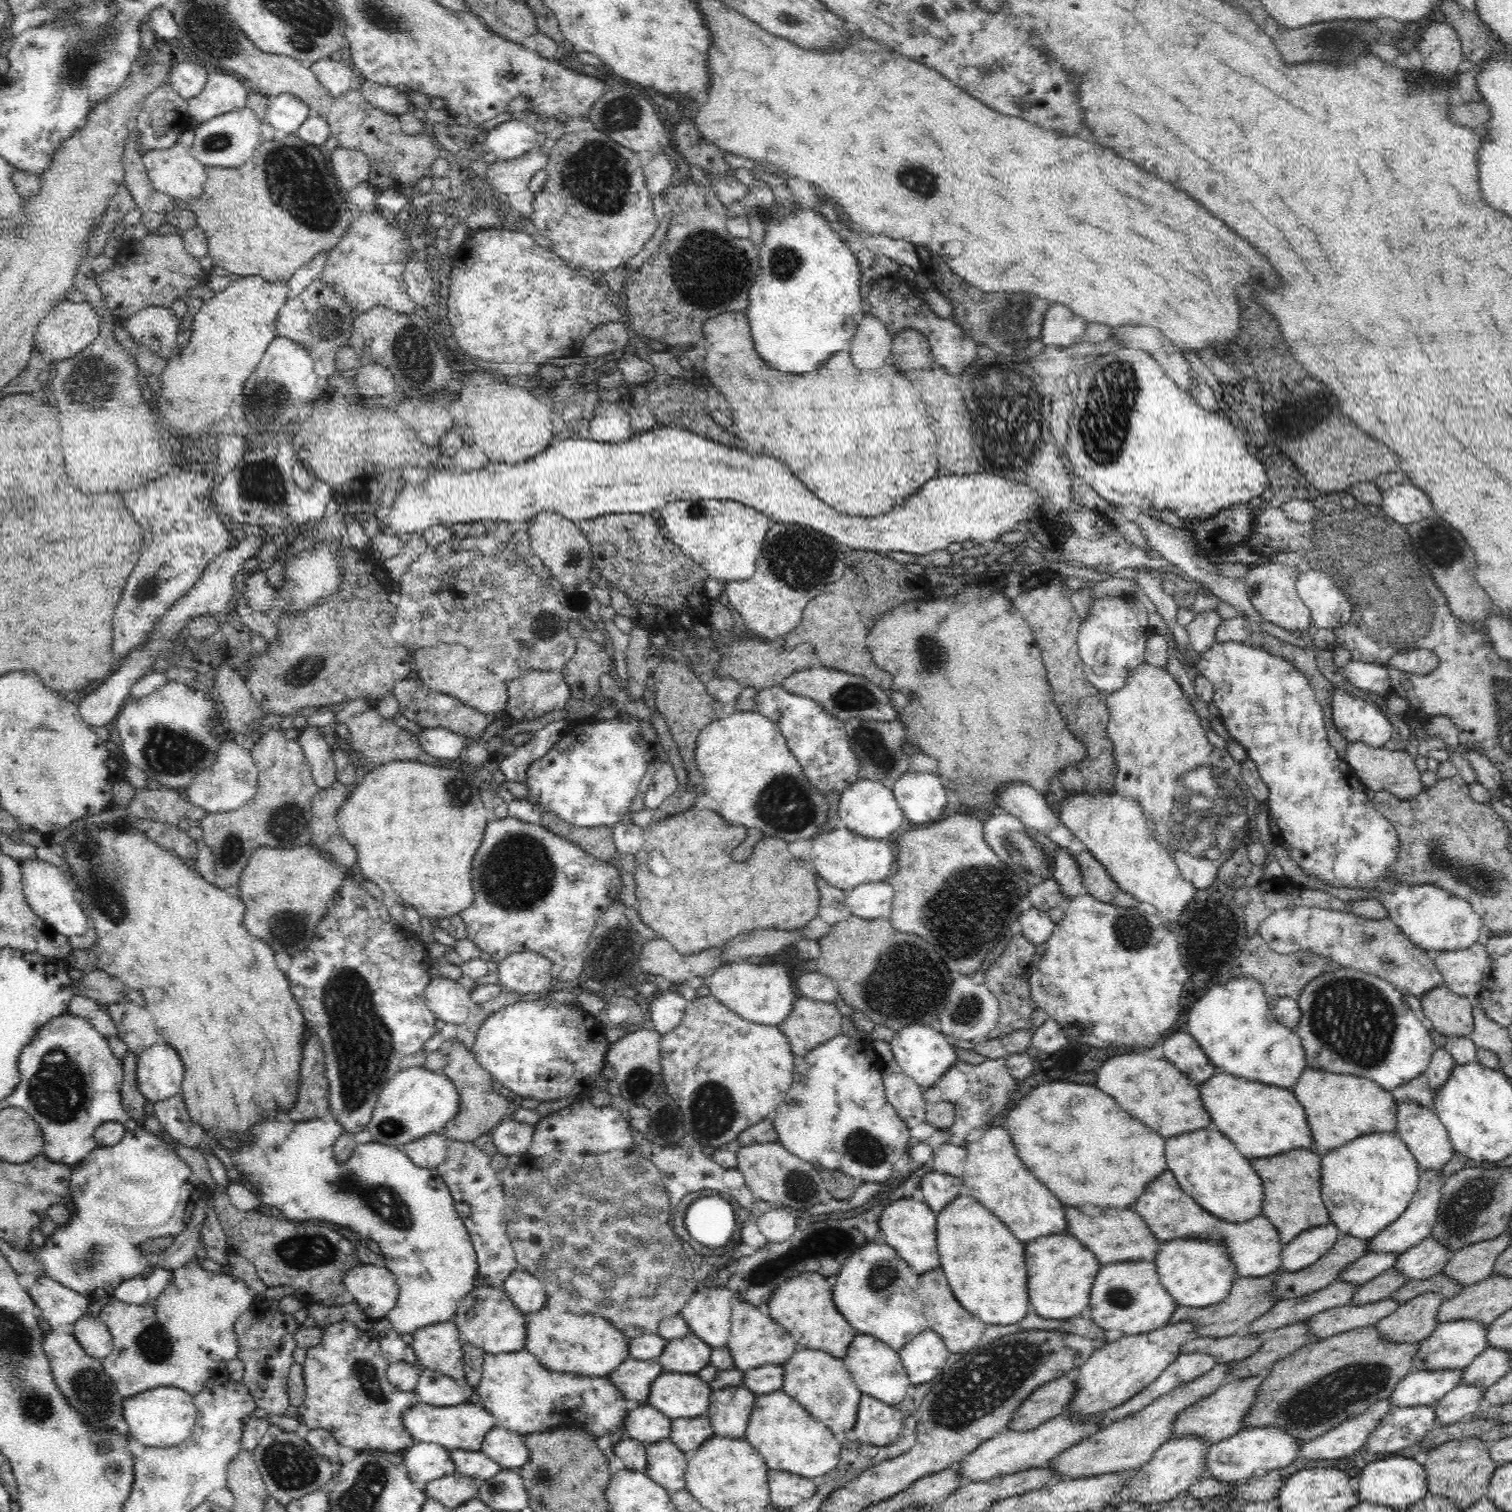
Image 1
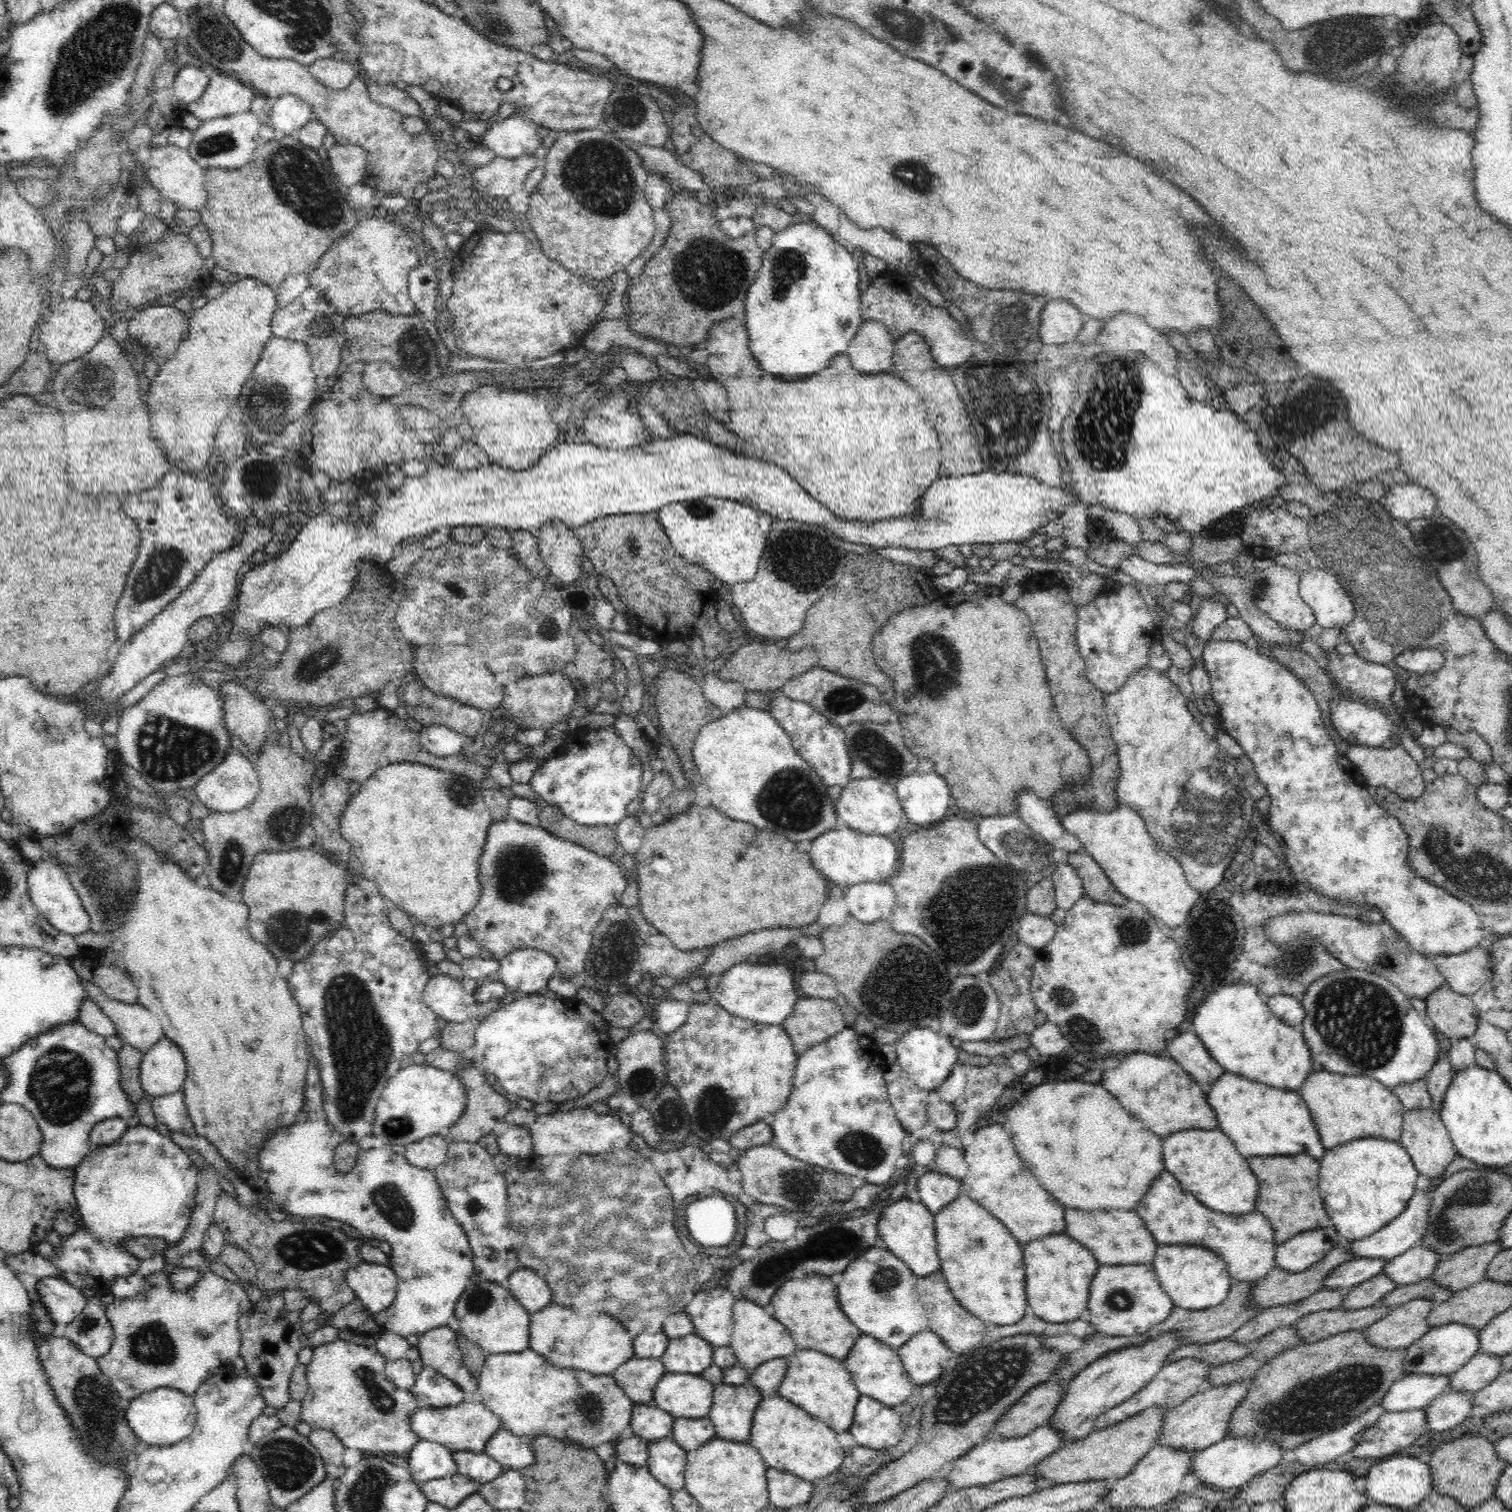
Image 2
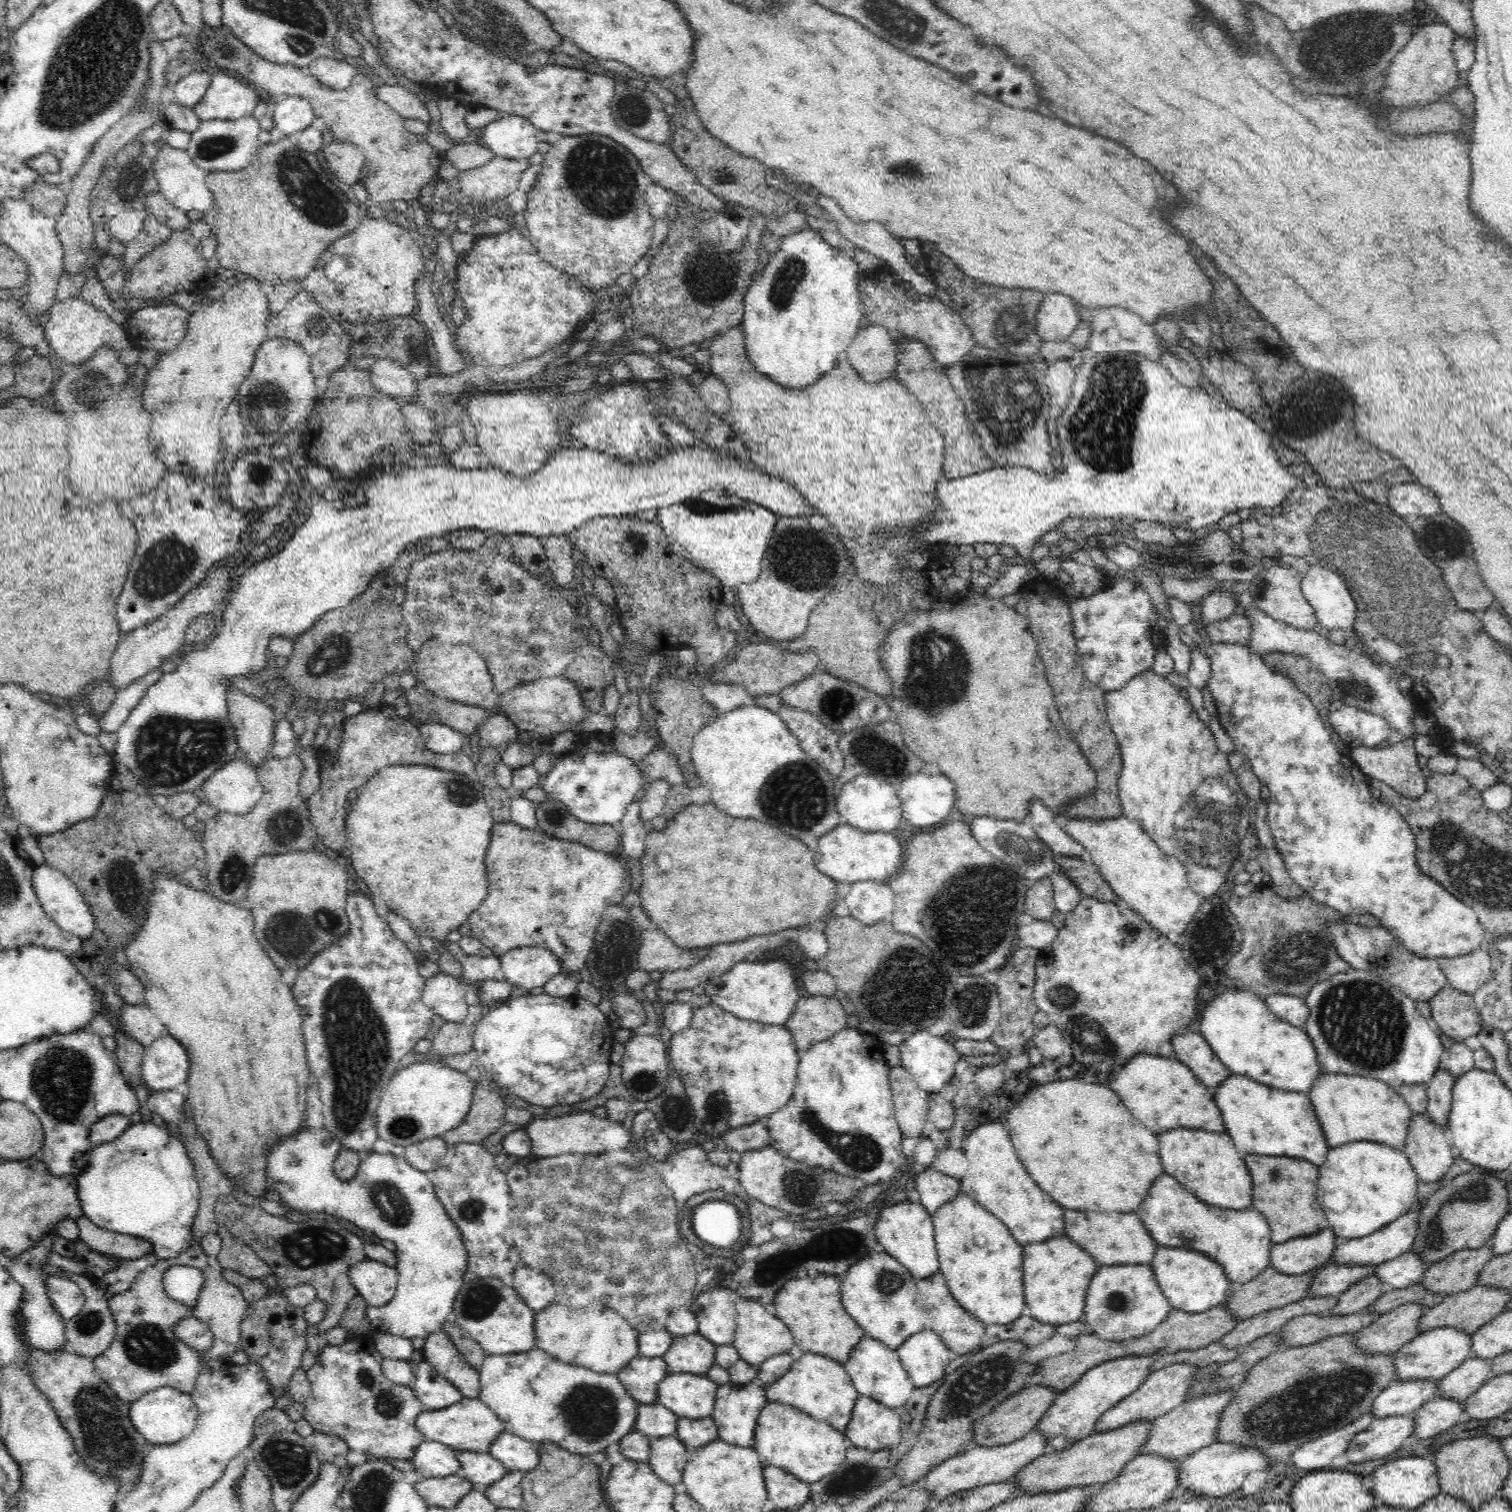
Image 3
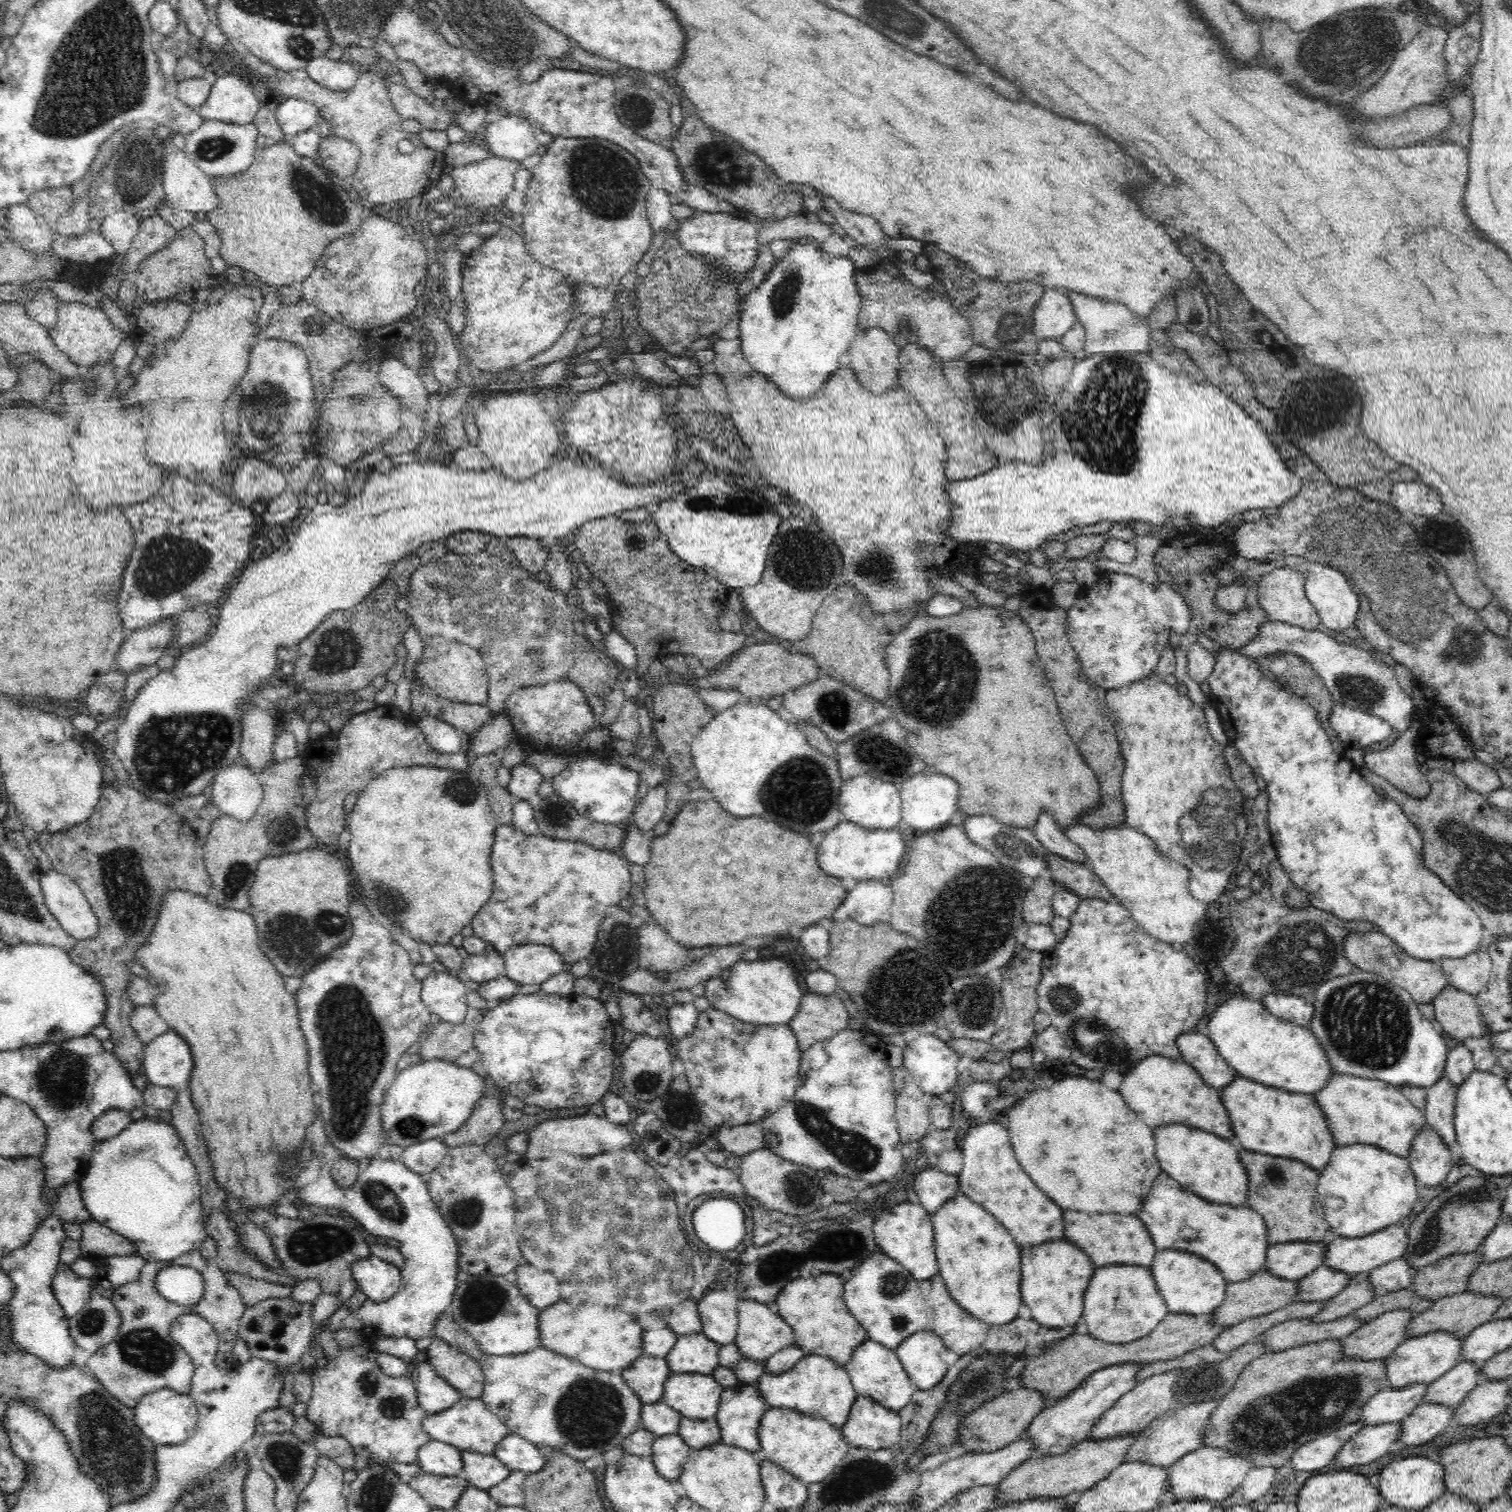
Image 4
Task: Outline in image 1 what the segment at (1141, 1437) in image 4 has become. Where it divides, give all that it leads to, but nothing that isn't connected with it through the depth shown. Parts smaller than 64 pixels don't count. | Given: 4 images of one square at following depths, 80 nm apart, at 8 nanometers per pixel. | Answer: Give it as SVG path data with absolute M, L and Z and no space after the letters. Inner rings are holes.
M1263 1373L1250 1378L1228 1380L1208 1398L1184 1408L1184 1411L1179 1413L1179 1416L1174 1420L1175 1424L1172 1427L1170 1438L1198 1435L1206 1443L1213 1445L1229 1436L1234 1436L1243 1428L1243 1421L1248 1410L1254 1404L1262 1384L1266 1381L1266 1375L1268 1374Z

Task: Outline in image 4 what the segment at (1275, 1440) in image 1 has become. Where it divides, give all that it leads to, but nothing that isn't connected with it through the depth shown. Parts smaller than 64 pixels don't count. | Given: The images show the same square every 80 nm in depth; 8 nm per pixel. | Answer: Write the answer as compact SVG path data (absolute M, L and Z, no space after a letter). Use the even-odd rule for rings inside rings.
M1202 1445L1196 1448L1194 1452L1189 1452L1182 1456L1174 1466L1171 1466L1168 1472L1168 1492L1174 1494L1178 1502L1194 1501L1231 1501L1232 1494L1236 1491L1246 1476L1248 1470L1252 1470L1252 1463L1230 1451L1218 1447Z

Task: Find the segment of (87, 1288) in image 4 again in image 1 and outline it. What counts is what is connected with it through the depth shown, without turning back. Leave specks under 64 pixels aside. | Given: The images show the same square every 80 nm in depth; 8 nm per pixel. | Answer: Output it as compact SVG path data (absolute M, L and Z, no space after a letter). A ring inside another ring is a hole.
M37 1277L28 1294L52 1329L61 1324L74 1324L88 1310L90 1300L48 1277Z

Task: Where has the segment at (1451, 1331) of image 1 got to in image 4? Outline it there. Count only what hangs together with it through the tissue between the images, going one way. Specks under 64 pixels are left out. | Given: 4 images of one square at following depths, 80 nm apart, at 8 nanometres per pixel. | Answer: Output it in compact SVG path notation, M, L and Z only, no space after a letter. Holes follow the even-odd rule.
M1444 1330L1432 1331L1406 1339L1393 1354L1384 1358L1387 1369L1387 1384L1393 1388L1406 1388L1410 1384L1434 1383L1462 1361L1463 1339Z

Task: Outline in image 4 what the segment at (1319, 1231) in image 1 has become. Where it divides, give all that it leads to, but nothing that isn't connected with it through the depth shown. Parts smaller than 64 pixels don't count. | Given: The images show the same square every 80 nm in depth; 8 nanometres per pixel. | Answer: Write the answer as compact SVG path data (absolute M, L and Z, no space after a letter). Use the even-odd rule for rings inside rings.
M1322 1240L1288 1241L1269 1245L1265 1268L1280 1278L1298 1281L1324 1265L1327 1244Z

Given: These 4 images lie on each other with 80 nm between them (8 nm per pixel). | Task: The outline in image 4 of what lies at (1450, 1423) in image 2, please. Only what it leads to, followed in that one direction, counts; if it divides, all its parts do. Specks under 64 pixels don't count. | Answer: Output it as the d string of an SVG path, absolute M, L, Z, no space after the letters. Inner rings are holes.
M1422 1401L1403 1424L1398 1441L1402 1446L1420 1446L1440 1434L1453 1419L1453 1410L1444 1404Z

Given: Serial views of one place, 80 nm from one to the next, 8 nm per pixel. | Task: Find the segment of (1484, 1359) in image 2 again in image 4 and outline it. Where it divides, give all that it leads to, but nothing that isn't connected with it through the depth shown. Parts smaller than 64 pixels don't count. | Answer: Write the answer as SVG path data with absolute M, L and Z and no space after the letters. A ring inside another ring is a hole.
M1461 1361L1429 1385L1424 1401L1444 1404L1448 1409L1456 1410L1479 1384L1480 1369L1472 1362Z

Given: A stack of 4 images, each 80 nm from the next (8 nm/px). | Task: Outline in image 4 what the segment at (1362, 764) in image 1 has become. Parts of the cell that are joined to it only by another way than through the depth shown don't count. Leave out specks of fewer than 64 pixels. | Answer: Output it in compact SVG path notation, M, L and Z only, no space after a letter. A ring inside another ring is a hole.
M1414 713L1411 727L1403 733L1397 734L1392 745L1381 751L1366 749L1363 752L1363 764L1366 768L1392 783L1398 790L1416 799L1424 798L1431 789L1426 771L1416 761L1416 753L1418 752L1416 740L1420 730L1422 730L1422 726L1425 726L1424 720L1426 718L1428 718L1426 713Z

